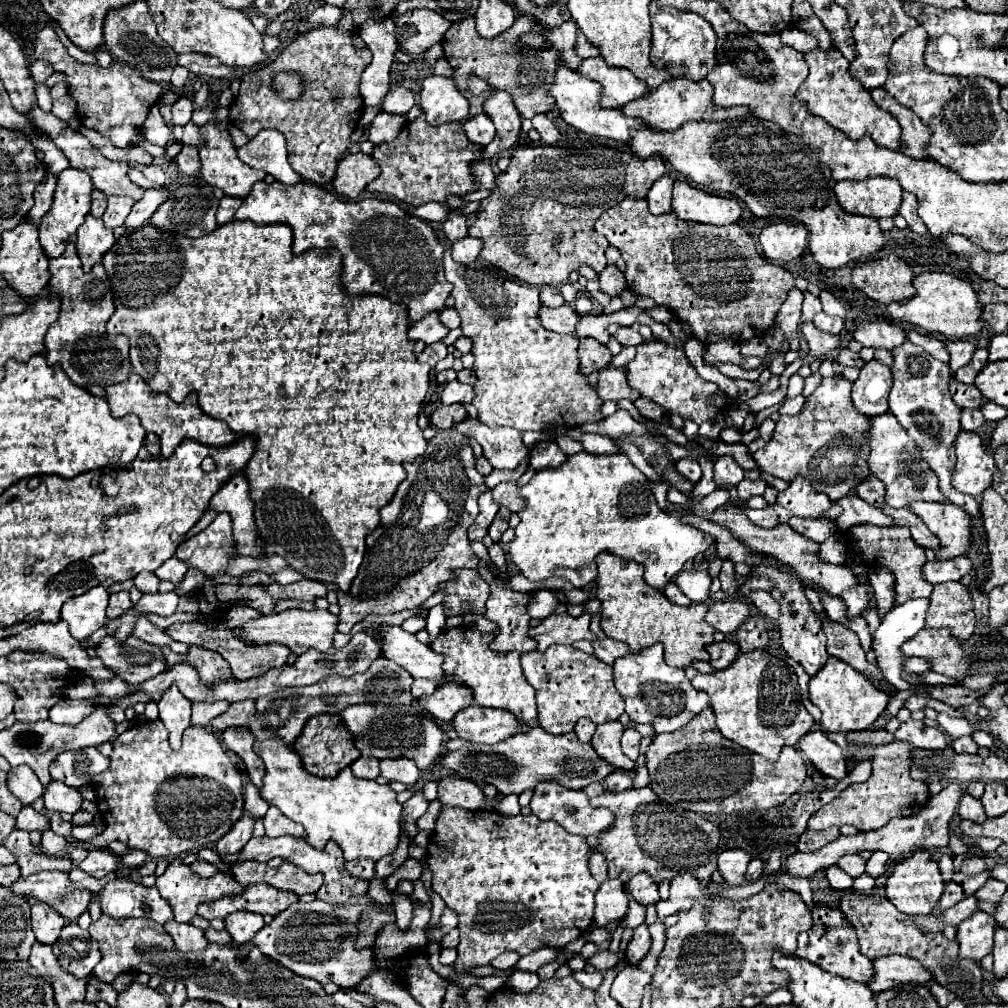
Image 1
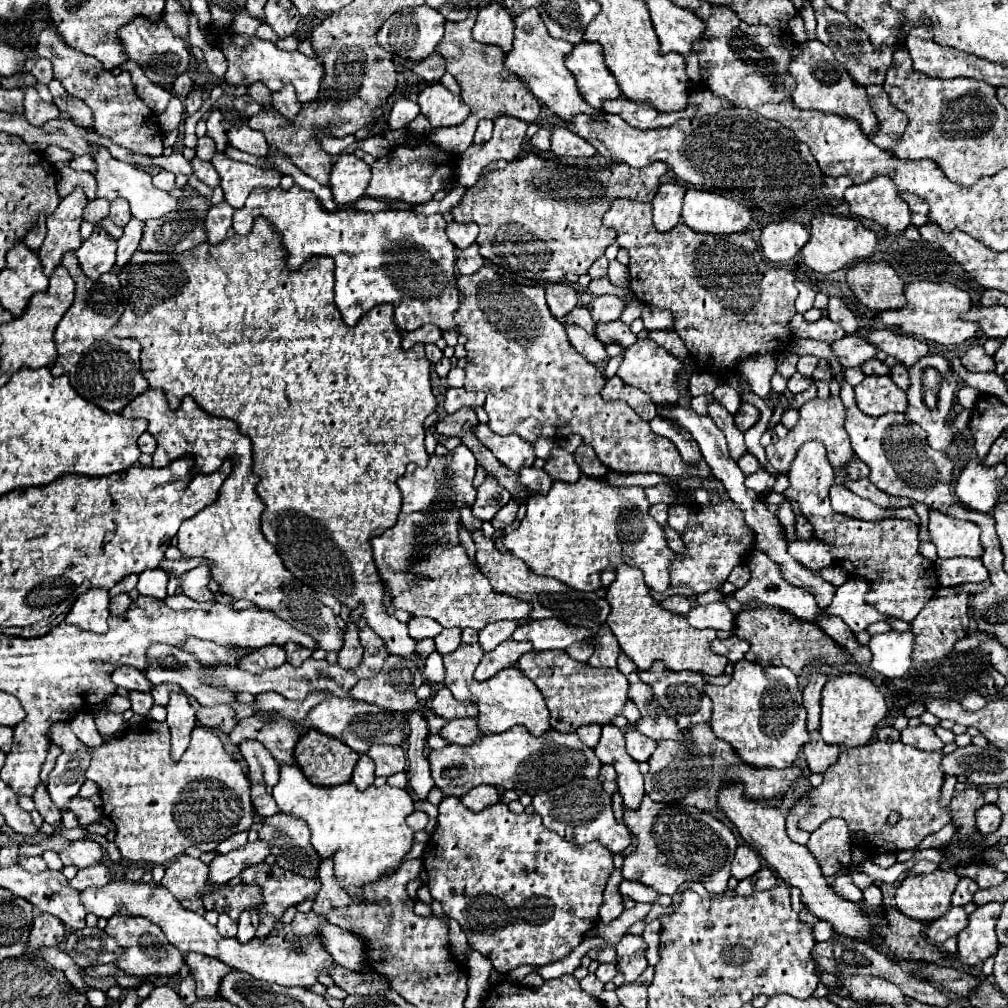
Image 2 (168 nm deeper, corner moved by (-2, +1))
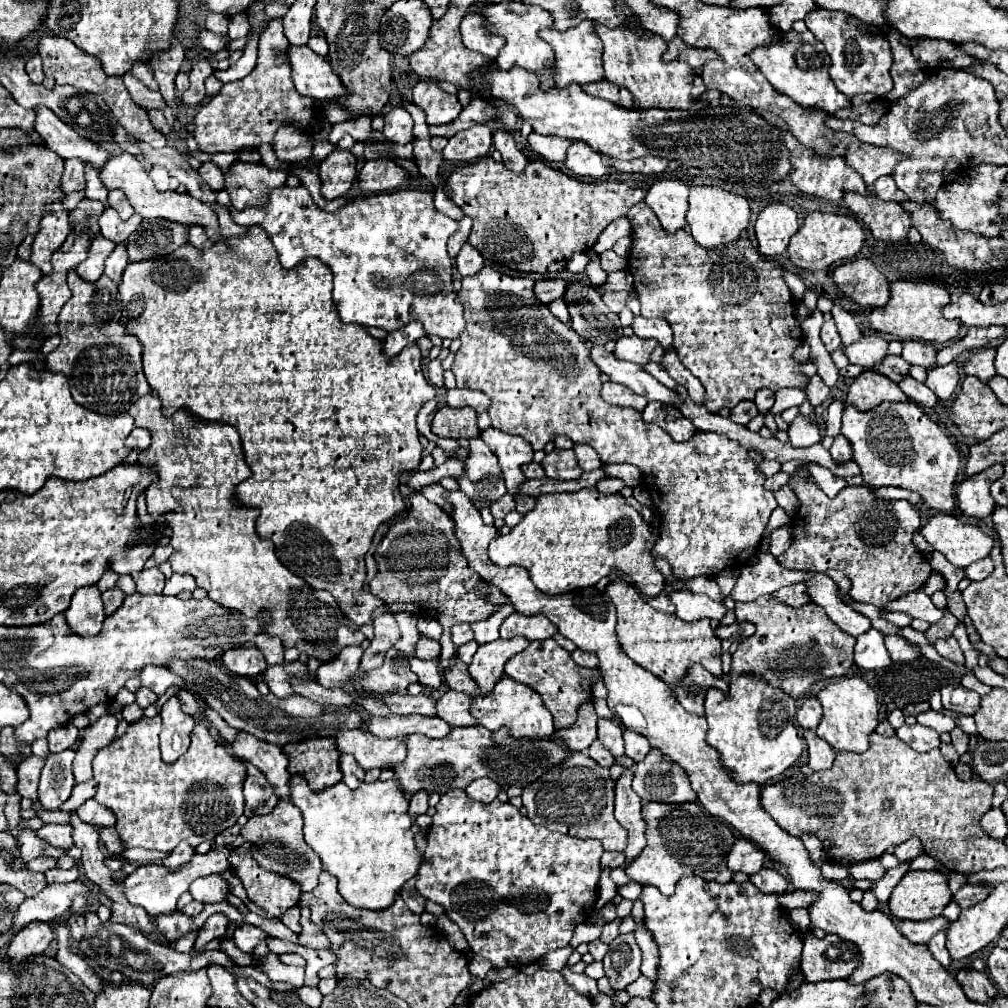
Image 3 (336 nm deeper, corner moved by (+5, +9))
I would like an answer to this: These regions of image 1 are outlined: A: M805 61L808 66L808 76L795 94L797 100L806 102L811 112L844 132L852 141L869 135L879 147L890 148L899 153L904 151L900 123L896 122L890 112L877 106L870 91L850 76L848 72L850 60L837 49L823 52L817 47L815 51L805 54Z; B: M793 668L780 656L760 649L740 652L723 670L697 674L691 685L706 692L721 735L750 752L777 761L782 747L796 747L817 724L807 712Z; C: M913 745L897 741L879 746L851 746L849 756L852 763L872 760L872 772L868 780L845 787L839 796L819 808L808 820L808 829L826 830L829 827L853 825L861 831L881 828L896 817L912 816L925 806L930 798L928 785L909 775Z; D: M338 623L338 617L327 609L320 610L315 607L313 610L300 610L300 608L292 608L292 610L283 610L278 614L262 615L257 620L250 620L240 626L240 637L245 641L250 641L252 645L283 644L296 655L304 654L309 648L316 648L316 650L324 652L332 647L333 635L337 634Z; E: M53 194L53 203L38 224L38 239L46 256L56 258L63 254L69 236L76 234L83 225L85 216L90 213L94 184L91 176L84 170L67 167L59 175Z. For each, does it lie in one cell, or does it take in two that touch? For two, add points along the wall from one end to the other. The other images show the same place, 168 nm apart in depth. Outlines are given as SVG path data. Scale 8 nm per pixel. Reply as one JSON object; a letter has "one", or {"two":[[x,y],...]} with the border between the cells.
{"A":"one","B":"one","C":"one","D":"one","E":"one"}

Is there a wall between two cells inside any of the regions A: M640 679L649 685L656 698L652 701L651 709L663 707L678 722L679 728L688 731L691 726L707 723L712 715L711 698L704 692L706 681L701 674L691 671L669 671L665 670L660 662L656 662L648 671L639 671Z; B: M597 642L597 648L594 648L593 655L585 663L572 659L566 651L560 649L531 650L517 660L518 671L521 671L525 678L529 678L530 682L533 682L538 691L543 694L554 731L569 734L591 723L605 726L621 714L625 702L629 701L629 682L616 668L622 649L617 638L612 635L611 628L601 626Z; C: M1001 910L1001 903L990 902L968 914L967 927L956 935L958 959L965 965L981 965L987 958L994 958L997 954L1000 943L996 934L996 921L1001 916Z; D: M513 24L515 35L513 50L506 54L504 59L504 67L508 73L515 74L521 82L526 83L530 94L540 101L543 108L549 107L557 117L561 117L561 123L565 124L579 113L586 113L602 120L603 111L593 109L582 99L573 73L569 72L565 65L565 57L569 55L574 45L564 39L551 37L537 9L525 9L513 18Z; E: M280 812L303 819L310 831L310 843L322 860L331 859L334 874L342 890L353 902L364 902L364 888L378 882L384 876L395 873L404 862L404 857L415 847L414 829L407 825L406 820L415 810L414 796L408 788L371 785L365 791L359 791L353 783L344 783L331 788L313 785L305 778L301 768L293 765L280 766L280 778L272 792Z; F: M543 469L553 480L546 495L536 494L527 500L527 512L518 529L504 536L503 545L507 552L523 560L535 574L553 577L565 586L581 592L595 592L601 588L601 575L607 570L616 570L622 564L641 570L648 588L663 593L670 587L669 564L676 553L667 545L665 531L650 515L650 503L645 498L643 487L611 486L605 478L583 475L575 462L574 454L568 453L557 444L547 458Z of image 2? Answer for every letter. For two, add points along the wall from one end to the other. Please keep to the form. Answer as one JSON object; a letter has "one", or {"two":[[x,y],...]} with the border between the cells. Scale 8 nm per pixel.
{"A":"one","B":{"two":[[588,661],[590,666],[615,668]]},"C":"one","D":"one","E":"one","F":{"two":[[581,473],[575,483],[557,480],[553,482]]}}

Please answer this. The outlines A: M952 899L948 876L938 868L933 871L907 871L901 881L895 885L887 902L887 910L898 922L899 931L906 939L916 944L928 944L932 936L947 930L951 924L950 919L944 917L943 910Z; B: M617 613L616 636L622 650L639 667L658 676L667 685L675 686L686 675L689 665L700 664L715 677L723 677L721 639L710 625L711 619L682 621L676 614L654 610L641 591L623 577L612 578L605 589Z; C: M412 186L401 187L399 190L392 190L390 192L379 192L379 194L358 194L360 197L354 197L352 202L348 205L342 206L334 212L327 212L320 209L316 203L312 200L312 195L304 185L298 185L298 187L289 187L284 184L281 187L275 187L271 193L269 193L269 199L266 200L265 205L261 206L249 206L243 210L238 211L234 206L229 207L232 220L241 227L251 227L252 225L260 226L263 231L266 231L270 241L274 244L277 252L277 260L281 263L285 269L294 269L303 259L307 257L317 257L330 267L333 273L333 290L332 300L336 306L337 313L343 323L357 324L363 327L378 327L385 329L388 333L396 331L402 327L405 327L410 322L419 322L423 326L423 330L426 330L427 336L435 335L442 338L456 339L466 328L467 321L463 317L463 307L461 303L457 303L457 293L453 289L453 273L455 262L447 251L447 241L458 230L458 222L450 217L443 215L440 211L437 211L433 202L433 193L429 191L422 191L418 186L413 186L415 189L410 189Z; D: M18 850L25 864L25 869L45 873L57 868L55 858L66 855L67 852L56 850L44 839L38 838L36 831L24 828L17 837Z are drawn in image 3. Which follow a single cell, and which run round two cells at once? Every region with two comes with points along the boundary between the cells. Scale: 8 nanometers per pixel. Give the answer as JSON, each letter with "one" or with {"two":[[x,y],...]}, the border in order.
{"A":{"two":[[942,915],[940,914],[937,917],[928,918],[923,921],[897,921]]},"B":"one","C":"one","D":{"two":[[54,858],[40,855],[24,863]]}}

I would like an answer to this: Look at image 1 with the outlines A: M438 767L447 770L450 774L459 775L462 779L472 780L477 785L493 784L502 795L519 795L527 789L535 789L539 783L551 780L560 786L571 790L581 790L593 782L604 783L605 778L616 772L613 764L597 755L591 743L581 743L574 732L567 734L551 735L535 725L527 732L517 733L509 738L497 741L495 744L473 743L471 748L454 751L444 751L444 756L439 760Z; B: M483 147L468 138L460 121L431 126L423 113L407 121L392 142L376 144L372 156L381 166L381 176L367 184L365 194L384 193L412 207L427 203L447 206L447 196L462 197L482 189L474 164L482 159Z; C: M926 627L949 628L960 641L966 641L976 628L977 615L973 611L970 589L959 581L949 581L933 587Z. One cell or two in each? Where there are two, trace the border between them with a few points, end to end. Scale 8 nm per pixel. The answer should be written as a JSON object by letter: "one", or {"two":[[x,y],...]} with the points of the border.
{"A":"one","B":"one","C":"one"}

